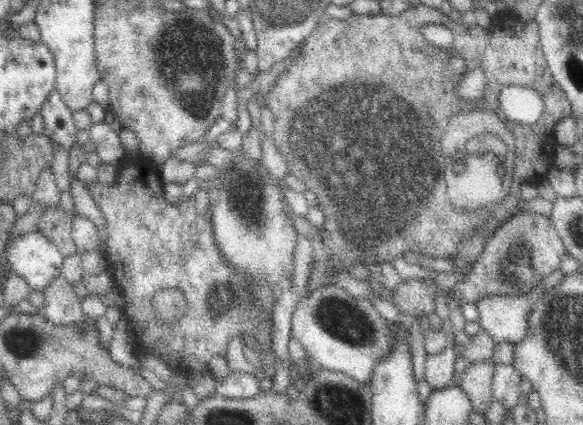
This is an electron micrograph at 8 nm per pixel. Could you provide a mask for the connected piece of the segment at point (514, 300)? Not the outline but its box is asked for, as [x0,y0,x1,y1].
[475,268,565,343]

